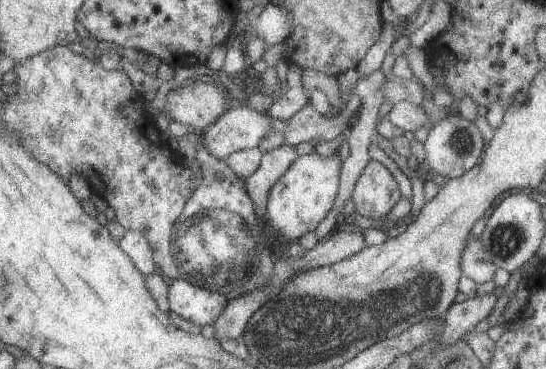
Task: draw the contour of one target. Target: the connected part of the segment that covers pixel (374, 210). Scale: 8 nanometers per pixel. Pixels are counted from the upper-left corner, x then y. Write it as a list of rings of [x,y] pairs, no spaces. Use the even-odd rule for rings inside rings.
[[[370,159],[354,185],[351,197],[353,214],[366,219],[384,218],[400,197],[398,185],[388,169]]]

